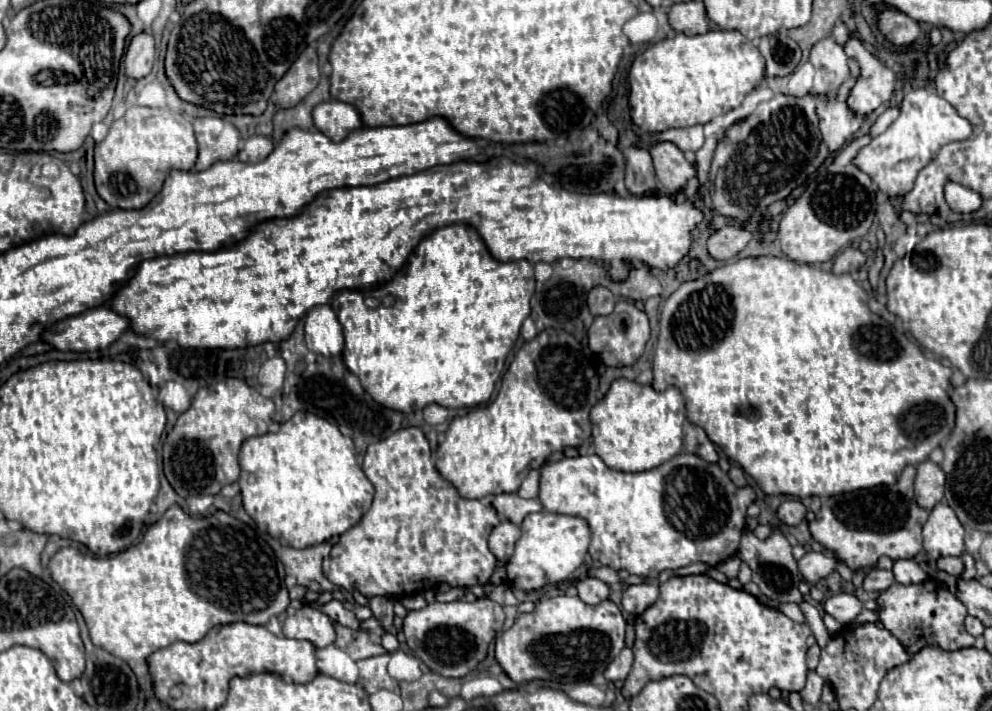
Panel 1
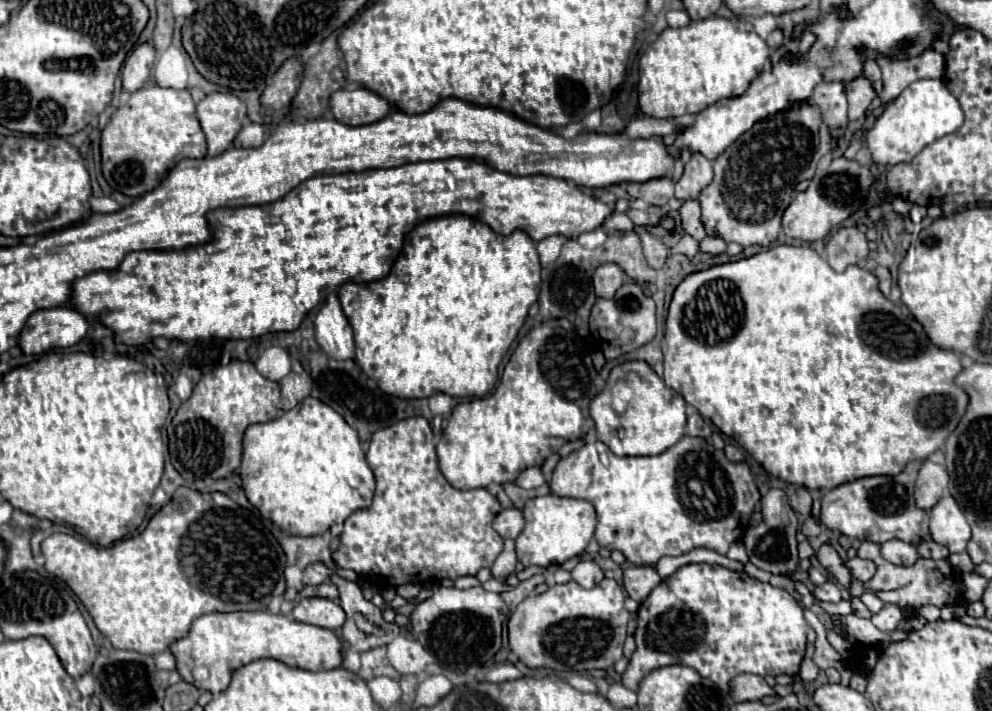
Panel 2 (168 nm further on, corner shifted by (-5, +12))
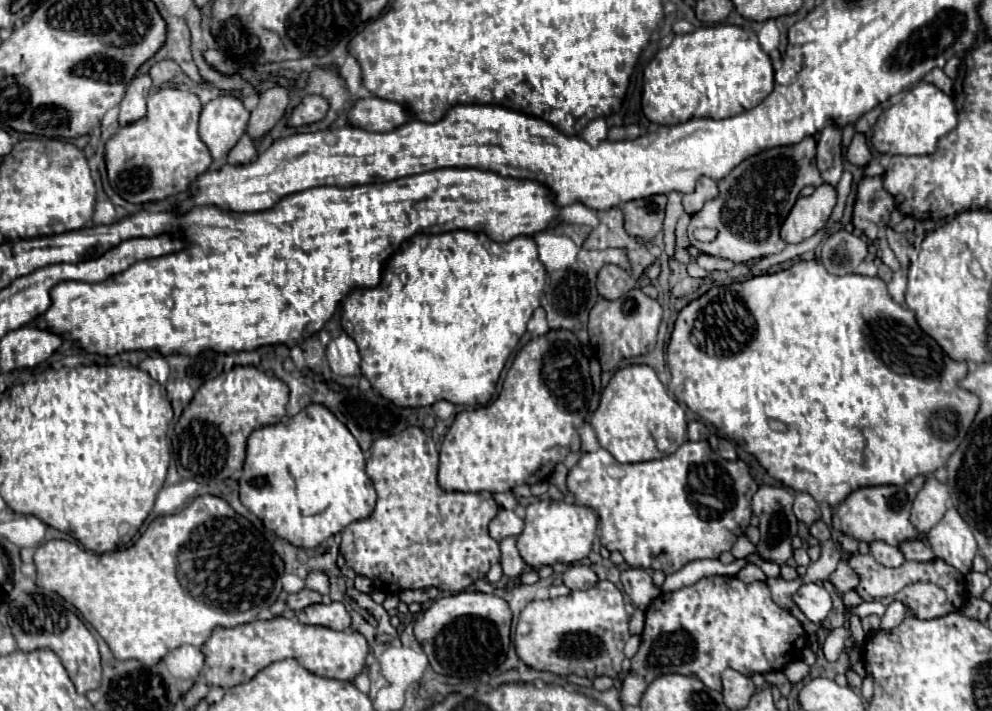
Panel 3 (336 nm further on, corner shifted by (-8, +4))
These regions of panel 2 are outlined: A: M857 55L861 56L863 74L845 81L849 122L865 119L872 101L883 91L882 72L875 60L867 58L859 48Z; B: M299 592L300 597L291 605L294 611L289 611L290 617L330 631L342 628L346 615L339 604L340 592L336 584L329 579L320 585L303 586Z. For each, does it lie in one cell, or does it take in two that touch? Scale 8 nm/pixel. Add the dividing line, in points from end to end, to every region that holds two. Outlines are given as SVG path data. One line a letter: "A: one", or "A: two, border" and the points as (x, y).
A: two, border (863, 73), (872, 84), (880, 93)
B: two, border (300, 597), (321, 596), (338, 602)

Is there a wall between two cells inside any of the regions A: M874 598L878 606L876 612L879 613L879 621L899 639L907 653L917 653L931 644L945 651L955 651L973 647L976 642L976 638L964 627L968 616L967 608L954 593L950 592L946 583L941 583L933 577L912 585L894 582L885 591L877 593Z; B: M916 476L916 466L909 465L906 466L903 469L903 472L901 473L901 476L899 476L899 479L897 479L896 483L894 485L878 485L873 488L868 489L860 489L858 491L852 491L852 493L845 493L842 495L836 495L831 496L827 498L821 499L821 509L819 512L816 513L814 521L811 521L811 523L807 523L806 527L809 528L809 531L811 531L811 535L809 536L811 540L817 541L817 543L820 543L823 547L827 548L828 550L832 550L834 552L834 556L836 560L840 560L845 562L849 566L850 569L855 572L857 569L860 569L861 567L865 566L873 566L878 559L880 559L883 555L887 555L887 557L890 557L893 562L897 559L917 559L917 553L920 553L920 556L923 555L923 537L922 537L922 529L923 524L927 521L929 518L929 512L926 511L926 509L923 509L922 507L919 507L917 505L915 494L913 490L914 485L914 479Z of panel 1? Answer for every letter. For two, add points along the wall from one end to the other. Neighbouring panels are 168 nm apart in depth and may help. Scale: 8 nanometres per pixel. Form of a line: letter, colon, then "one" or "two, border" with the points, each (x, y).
A: one
B: one

